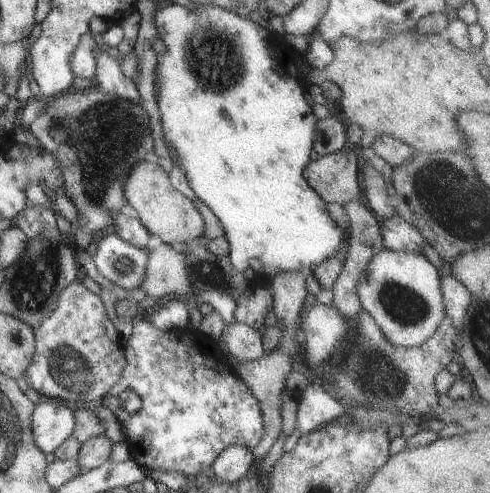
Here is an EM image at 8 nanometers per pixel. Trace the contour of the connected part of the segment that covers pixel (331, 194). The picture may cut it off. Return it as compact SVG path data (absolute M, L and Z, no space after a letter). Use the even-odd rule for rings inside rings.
M349 145L334 153L309 161L302 175L325 203L344 205L360 195L358 187L358 157Z

